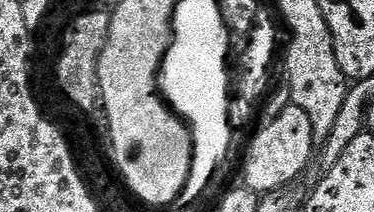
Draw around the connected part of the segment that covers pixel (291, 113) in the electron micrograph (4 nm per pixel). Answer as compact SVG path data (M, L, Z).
M295 106L285 107L281 113L274 119L262 122L256 128L257 136L249 143L249 152L245 155L245 179L244 186L251 188L258 193L277 193L288 183L293 183L305 169L310 167L315 159L315 140L313 130L311 129L311 121L307 117L307 113L303 113L303 109Z

